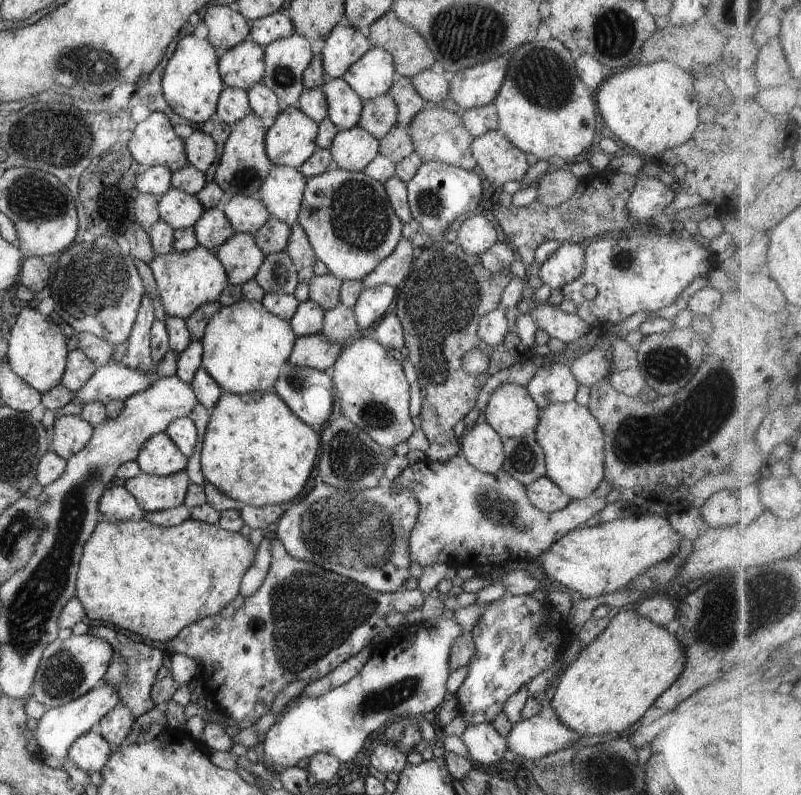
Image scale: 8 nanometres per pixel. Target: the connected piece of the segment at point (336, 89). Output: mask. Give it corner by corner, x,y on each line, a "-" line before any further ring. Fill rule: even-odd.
342,77
326,79
322,90
327,100
327,117
339,130
345,131
359,124
363,100

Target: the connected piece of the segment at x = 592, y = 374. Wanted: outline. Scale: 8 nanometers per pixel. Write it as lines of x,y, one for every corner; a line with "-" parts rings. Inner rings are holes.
596,346
582,356
578,356
568,366
580,386
588,388
592,388
596,382
605,379
612,369
611,363
606,360
605,351

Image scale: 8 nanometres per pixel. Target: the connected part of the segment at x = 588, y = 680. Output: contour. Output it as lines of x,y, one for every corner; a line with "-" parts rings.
634,608
620,610
608,627
591,644
583,647
578,658
554,682
550,693
551,708
562,724
580,736
600,736
610,732
619,734
635,726
654,705
656,698
678,680
684,670
684,662
686,654
682,644
665,627
640,616

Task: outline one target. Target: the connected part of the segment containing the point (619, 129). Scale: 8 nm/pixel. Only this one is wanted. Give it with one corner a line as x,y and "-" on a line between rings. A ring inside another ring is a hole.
656,61
647,65
636,62
634,66
610,76
596,94
596,106
604,118
607,133
621,144
641,152
645,159
677,147
693,136
698,126
700,105
692,84
694,77
683,68
668,61

